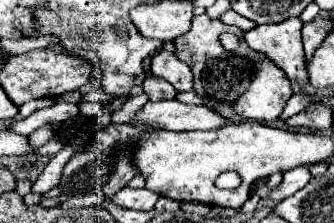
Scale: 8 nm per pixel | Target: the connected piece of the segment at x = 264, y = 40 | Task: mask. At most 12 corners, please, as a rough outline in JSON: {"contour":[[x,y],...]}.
{"contour":[[301,20],[245,32],[251,50],[269,56],[289,80],[307,82]]}

